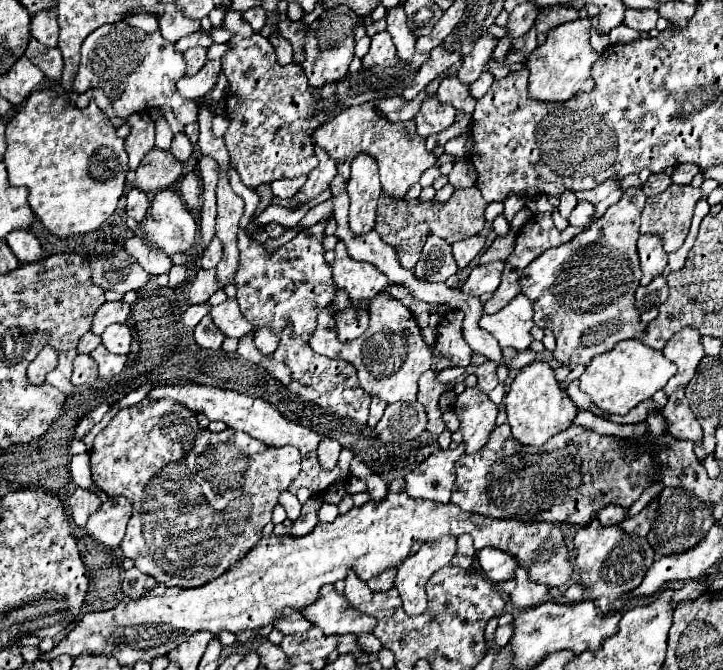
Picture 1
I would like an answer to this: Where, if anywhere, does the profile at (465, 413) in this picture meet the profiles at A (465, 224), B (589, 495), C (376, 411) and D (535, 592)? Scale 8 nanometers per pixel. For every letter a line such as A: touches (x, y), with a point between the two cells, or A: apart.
A: apart
B: touches (483, 445)
C: apart
D: apart

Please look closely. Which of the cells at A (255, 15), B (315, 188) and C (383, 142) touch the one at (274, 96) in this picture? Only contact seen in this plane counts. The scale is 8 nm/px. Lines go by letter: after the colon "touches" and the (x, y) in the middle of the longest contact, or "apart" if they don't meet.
A: touches (249, 24)
B: touches (317, 160)
C: touches (321, 125)

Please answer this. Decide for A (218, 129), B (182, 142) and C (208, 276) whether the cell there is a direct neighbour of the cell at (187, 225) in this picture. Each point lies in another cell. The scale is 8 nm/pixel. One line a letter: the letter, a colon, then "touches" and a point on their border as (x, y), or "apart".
A: apart
B: apart
C: apart

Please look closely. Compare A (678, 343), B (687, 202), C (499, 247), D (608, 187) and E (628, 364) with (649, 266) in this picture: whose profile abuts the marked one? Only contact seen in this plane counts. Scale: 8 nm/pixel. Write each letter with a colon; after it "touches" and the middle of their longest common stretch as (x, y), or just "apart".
A: apart
B: touches (659, 238)
C: apart
D: apart
E: apart

